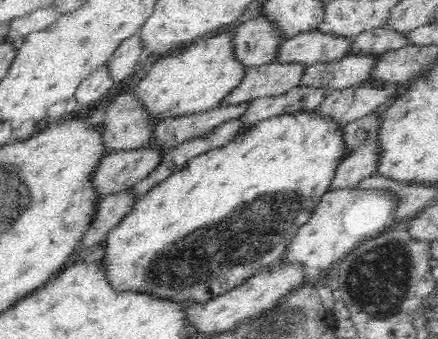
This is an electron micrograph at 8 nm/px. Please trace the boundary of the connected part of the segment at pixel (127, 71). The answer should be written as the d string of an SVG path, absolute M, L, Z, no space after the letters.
M127 37L120 41L120 45L112 51L112 55L108 57L108 61L104 67L108 72L108 76L112 78L114 83L122 83L122 81L136 72L136 61L141 54L140 39L138 37Z

